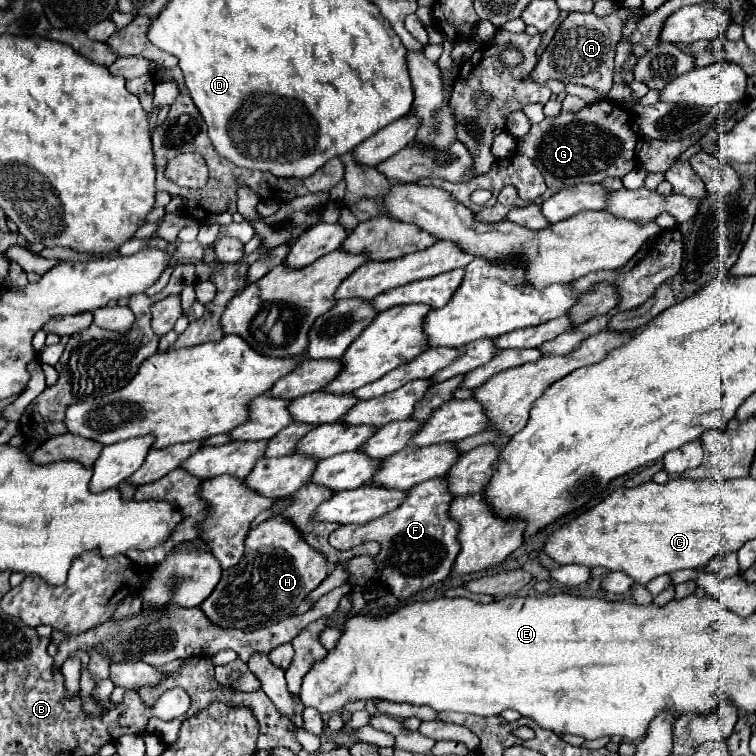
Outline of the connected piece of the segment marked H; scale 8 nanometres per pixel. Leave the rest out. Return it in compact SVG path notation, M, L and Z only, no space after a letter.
M274 516L262 522L246 536L244 558L230 570L222 572L218 588L202 604L204 614L222 628L252 630L270 626L294 616L304 598L328 576L328 560L306 544L298 528L286 516Z

